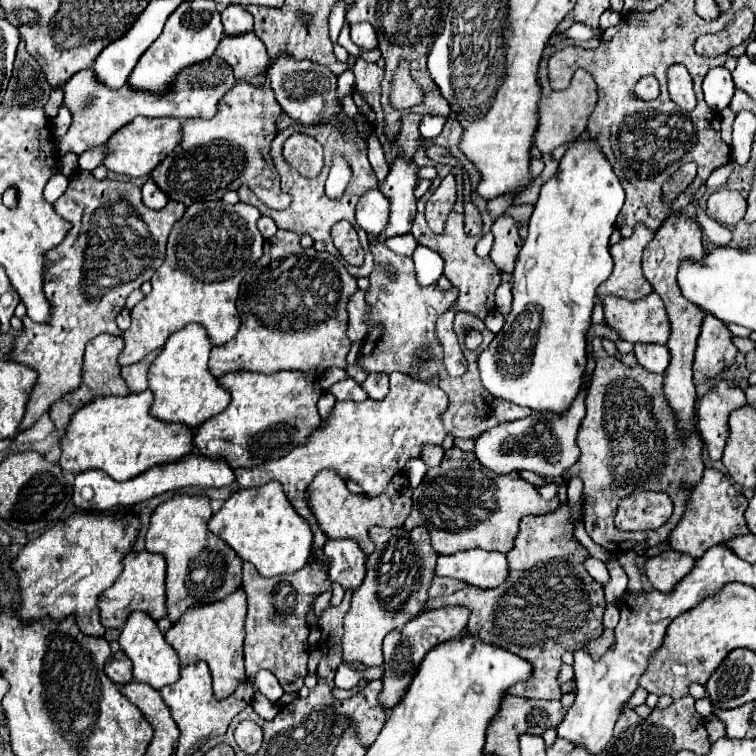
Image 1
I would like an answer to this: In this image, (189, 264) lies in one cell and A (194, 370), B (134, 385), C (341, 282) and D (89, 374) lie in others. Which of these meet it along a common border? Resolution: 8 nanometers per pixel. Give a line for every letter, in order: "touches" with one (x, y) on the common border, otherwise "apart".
A: touches (185, 326)
B: touches (141, 359)
C: touches (237, 297)
D: touches (121, 351)

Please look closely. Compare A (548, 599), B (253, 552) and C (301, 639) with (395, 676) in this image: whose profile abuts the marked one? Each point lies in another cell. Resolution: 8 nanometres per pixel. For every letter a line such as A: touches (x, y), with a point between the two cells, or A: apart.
A: touches (453, 606)
B: apart
C: apart

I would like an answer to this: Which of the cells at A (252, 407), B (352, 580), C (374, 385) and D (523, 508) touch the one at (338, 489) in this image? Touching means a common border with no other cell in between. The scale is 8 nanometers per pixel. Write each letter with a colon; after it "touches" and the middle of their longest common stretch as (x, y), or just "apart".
A: apart
B: touches (353, 540)
C: apart
D: touches (411, 506)

